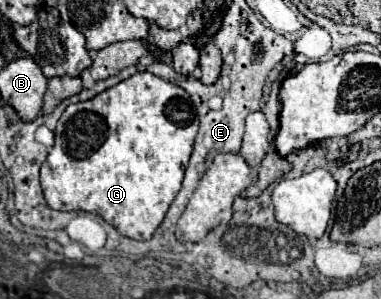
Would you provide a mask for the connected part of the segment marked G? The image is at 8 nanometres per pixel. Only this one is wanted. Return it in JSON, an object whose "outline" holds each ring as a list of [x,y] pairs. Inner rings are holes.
{"outline":[[[148,71],[136,73],[94,99],[66,107],[54,129],[52,151],[40,167],[44,199],[56,211],[88,211],[114,225],[124,237],[146,241],[164,221],[170,203],[180,191],[196,133],[198,117],[188,93]]]}

